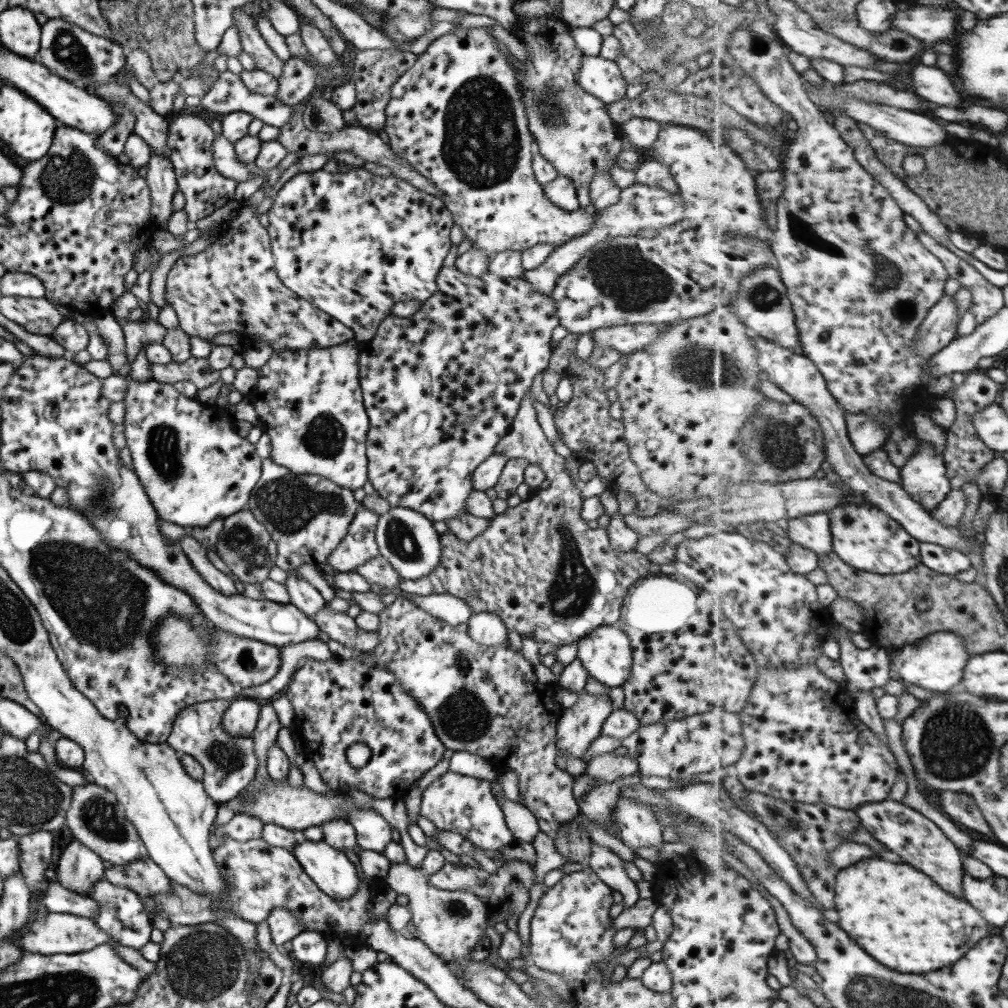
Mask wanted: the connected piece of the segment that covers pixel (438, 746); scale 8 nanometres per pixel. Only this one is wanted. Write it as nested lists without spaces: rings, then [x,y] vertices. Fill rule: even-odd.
[[[360,651],[348,660],[335,657],[308,660],[293,672],[284,696],[294,709],[293,725],[303,741],[301,753],[315,764],[322,780],[334,792],[359,790],[376,798],[404,799],[410,786],[434,768],[447,750],[438,739],[427,712],[405,693],[395,674],[385,669],[385,664],[377,664],[377,658],[369,651]],[[354,742],[362,742],[372,749],[372,758],[362,768],[354,768],[346,758],[347,748]]]

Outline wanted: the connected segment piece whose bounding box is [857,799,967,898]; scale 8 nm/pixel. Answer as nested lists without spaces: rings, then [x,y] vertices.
[[[893,799],[868,803],[857,812],[870,832],[873,832],[878,840],[894,848],[894,852],[904,856],[906,862],[914,862],[914,866],[926,870],[932,878],[938,878],[938,884],[946,886],[946,890],[950,890],[958,898],[967,898],[965,857],[958,846],[944,834],[937,822],[922,811],[904,804],[903,801]]]

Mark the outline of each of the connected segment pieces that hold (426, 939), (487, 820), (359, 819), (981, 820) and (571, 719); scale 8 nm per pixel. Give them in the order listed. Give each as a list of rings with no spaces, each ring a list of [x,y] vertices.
[[[408,861],[391,863],[383,879],[397,895],[408,896],[407,908],[412,913],[411,922],[416,927],[416,939],[424,942],[445,963],[458,962],[475,949],[486,934],[491,913],[482,899],[469,890],[442,890],[432,886],[421,867],[411,866]]]
[[[448,770],[430,783],[423,792],[420,815],[434,822],[440,830],[454,831],[461,834],[466,840],[476,844],[479,848],[486,848],[488,850],[504,848],[516,841],[516,838],[506,824],[505,814],[501,806],[498,805],[496,797],[492,795],[490,783],[491,781],[489,780],[464,776],[463,774]]]
[[[352,809],[348,821],[355,828],[361,849],[382,853],[392,840],[390,824],[374,809]]]
[[[953,790],[941,791],[938,794],[943,810],[953,821],[960,822],[970,830],[995,836],[992,825],[988,822],[985,811],[978,804],[975,796]]]
[[[584,690],[573,707],[563,709],[557,722],[557,754],[562,751],[576,758],[601,736],[604,721],[613,711],[611,698]]]

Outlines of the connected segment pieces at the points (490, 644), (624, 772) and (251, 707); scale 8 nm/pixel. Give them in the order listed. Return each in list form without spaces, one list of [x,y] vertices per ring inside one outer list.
[[[479,612],[467,620],[469,636],[488,648],[498,648],[507,640],[508,630],[502,619],[492,612]]]
[[[612,752],[596,755],[586,765],[586,774],[594,779],[602,779],[606,783],[616,782],[619,778],[626,778],[639,772],[637,759]]]
[[[248,698],[232,701],[222,715],[222,729],[234,737],[251,737],[256,730],[262,703]]]

